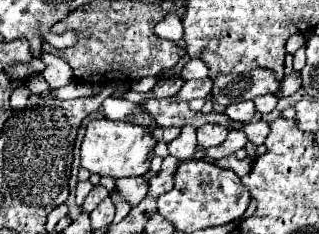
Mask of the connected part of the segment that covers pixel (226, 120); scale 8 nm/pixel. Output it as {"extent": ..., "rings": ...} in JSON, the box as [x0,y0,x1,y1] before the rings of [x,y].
{"extent":[142,99,234,129],"rings":[[[150,99],[146,103],[142,103],[142,107],[154,117],[158,127],[184,127],[184,125],[192,125],[192,127],[202,127],[206,123],[218,123],[230,129],[230,125],[234,121],[230,121],[230,117],[226,113],[194,113],[186,101],[176,103],[172,99]]]}

